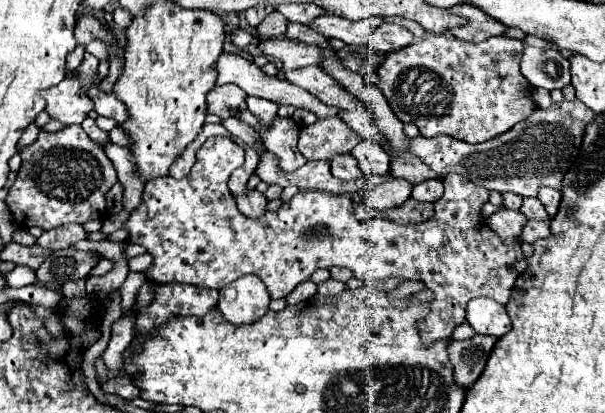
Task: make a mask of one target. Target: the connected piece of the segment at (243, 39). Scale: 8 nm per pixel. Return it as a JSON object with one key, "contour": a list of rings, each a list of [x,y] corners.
{"contour":[[[237,28],[237,30],[231,32],[231,42],[233,42],[237,48],[247,48],[247,46],[253,42],[253,36],[251,36],[247,30]]]}

